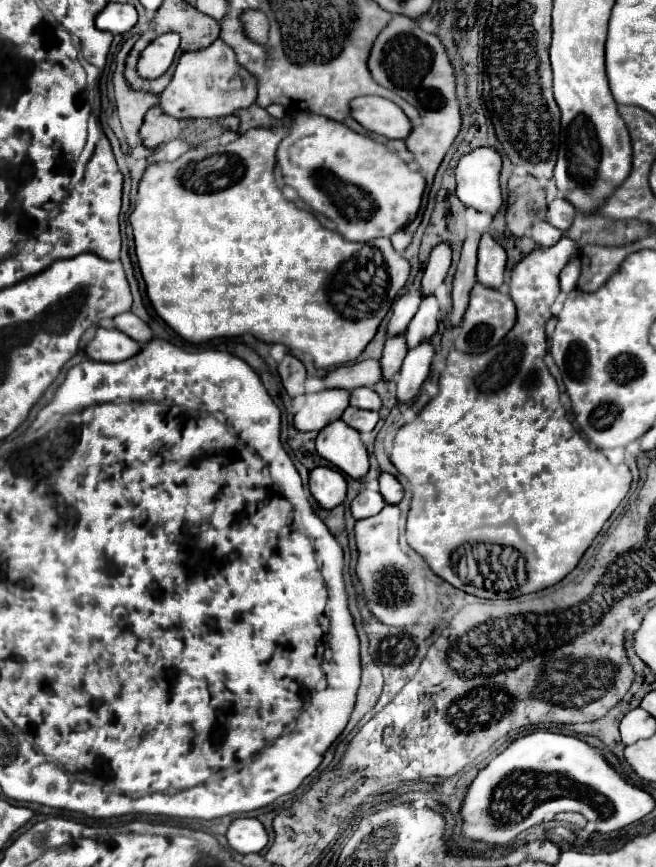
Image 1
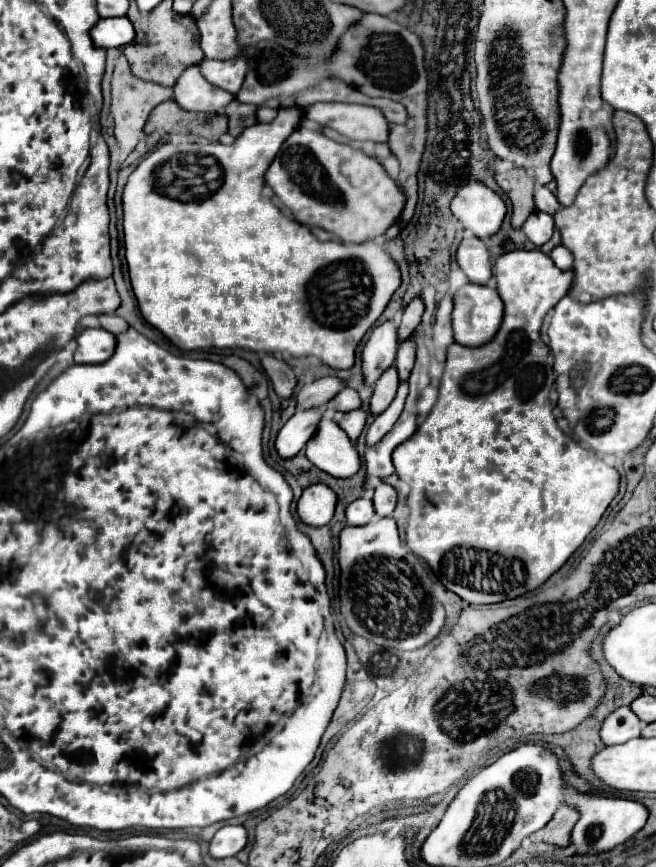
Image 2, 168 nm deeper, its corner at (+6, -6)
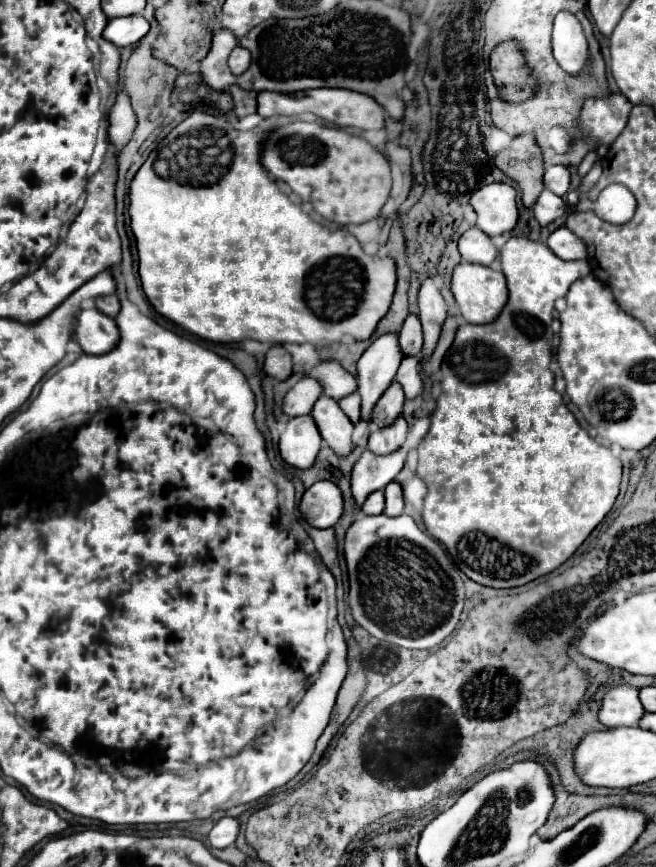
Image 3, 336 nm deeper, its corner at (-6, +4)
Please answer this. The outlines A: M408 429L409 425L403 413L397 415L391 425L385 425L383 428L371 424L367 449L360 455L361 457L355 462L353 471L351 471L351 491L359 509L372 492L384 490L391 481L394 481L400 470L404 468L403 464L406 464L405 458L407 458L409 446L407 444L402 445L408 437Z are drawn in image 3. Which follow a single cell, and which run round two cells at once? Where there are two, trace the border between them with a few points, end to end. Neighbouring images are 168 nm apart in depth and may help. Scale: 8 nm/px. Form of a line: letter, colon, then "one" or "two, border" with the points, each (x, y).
A: two, border (401, 446), (386, 454), (374, 453), (367, 449)

